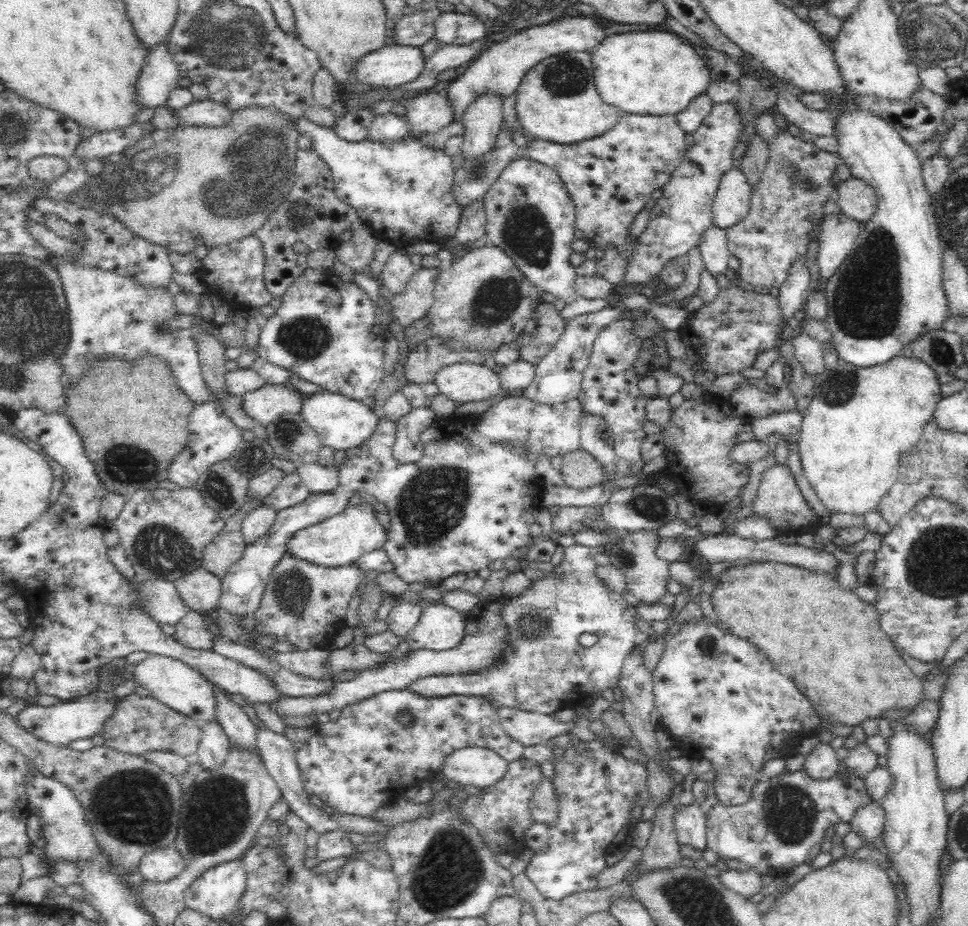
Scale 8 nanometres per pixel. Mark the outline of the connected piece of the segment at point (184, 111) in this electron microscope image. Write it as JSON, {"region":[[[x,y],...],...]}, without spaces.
{"region":[[[210,99],[195,100],[187,107],[172,110],[179,126],[219,127],[230,120],[231,110]]]}

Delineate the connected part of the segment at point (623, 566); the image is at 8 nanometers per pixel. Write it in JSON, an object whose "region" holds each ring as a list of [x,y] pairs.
{"region":[[[630,531],[630,534],[626,534],[624,539],[614,534],[611,544],[602,547],[602,551],[610,558],[610,563],[622,571],[626,577],[626,588],[637,600],[648,605],[658,602],[667,593],[669,563],[656,555],[656,547],[660,544],[659,539],[660,537],[656,535],[655,531]]]}

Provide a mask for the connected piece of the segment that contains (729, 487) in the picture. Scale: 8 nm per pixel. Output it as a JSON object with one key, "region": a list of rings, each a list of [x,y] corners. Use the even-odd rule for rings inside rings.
{"region":[[[708,394],[700,402],[685,400],[676,410],[673,410],[667,433],[662,434],[665,442],[664,454],[666,454],[668,463],[656,474],[649,476],[649,478],[656,480],[656,485],[658,485],[660,478],[669,478],[675,483],[677,488],[674,493],[684,494],[690,501],[700,502],[709,511],[720,510],[728,501],[734,501],[739,497],[739,493],[748,482],[750,469],[749,464],[736,462],[731,457],[731,450],[737,444],[751,441],[755,438],[750,418],[736,414],[729,407],[730,402],[726,398]]]}

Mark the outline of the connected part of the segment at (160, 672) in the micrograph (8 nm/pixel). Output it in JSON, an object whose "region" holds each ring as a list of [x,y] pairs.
{"region":[[[149,654],[148,657],[138,664],[130,665],[132,679],[136,686],[144,686],[149,696],[162,701],[166,706],[178,712],[191,716],[198,724],[214,720],[214,693],[212,685],[197,670],[181,660],[160,654]]]}

